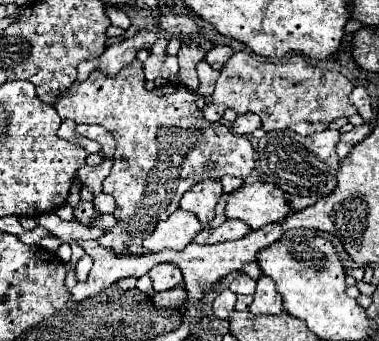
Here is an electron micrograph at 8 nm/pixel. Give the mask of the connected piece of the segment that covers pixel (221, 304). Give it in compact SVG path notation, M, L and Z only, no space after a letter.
M225 289L215 301L213 301L213 313L219 317L219 319L227 319L229 313L235 309L235 301L237 301L237 295L229 289Z

